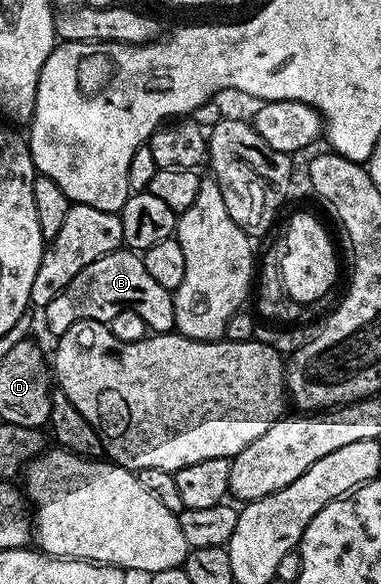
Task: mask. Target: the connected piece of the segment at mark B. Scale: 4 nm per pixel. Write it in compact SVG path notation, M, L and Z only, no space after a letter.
M119 250L92 262L48 306L44 309L46 324L54 331L55 337L60 337L68 331L73 324L81 320L101 320L114 322L125 308L131 308L144 323L150 327L154 334L175 331L174 327L174 298L171 292L164 290L144 270L141 255L130 250Z

